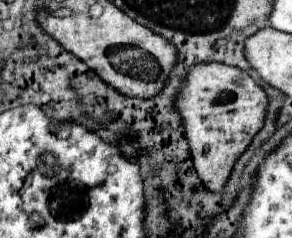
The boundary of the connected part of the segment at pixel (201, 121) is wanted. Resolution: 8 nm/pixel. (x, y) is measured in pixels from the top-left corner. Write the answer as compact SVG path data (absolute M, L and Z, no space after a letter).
M204 63L190 69L184 89L176 99L176 109L182 115L186 139L190 141L194 167L202 185L212 193L222 191L234 163L252 143L254 135L264 127L268 113L266 91L238 67Z

